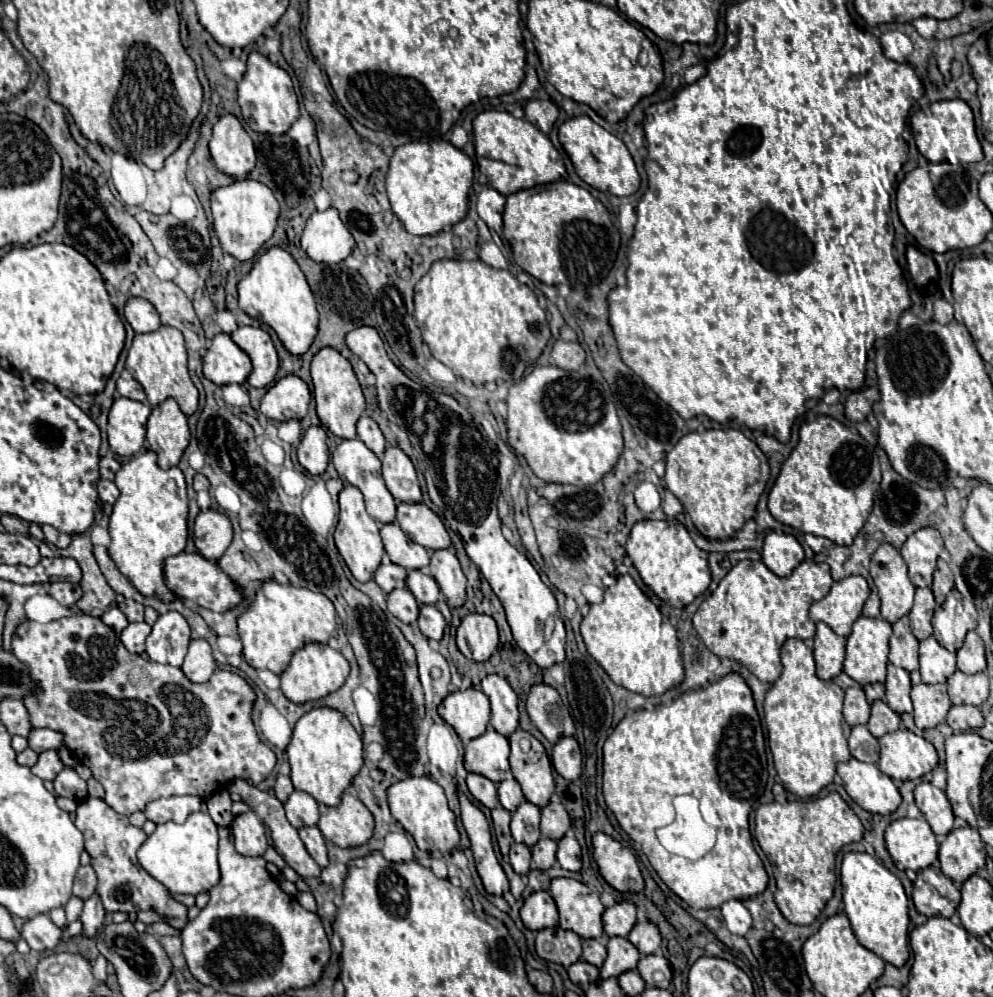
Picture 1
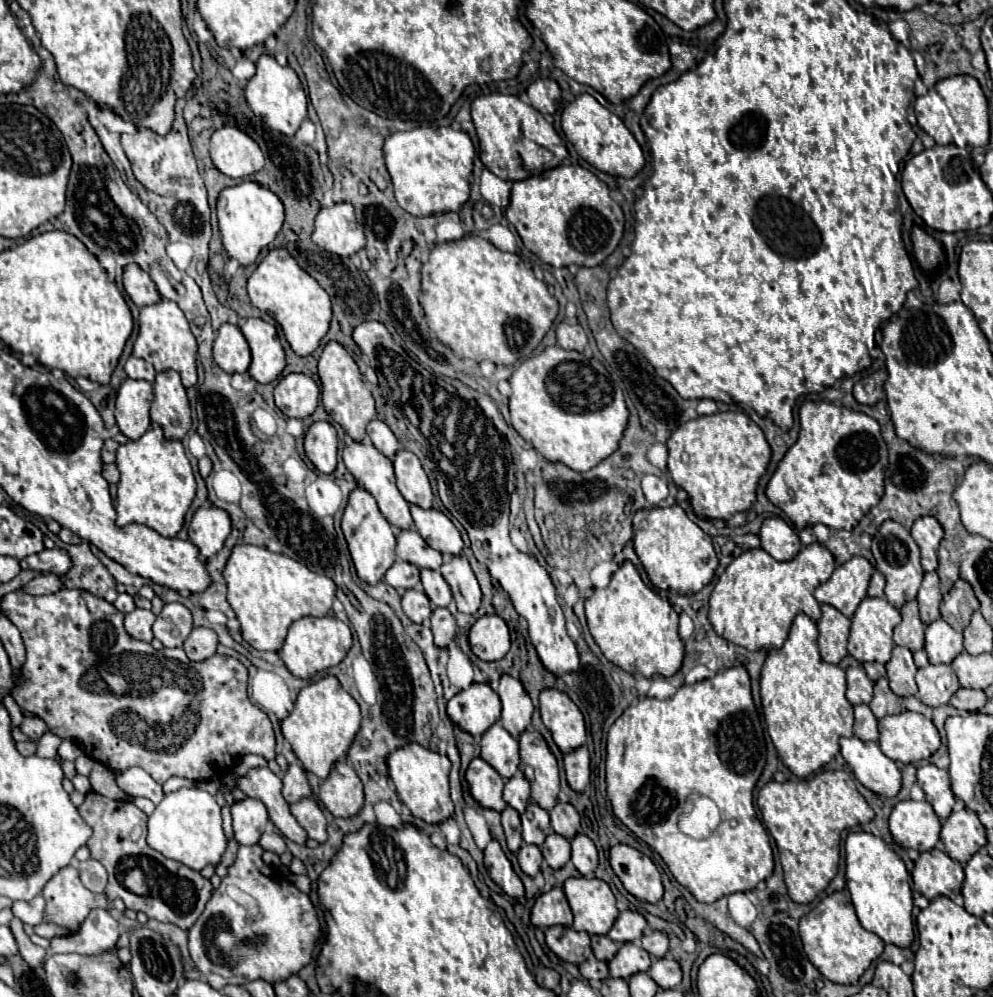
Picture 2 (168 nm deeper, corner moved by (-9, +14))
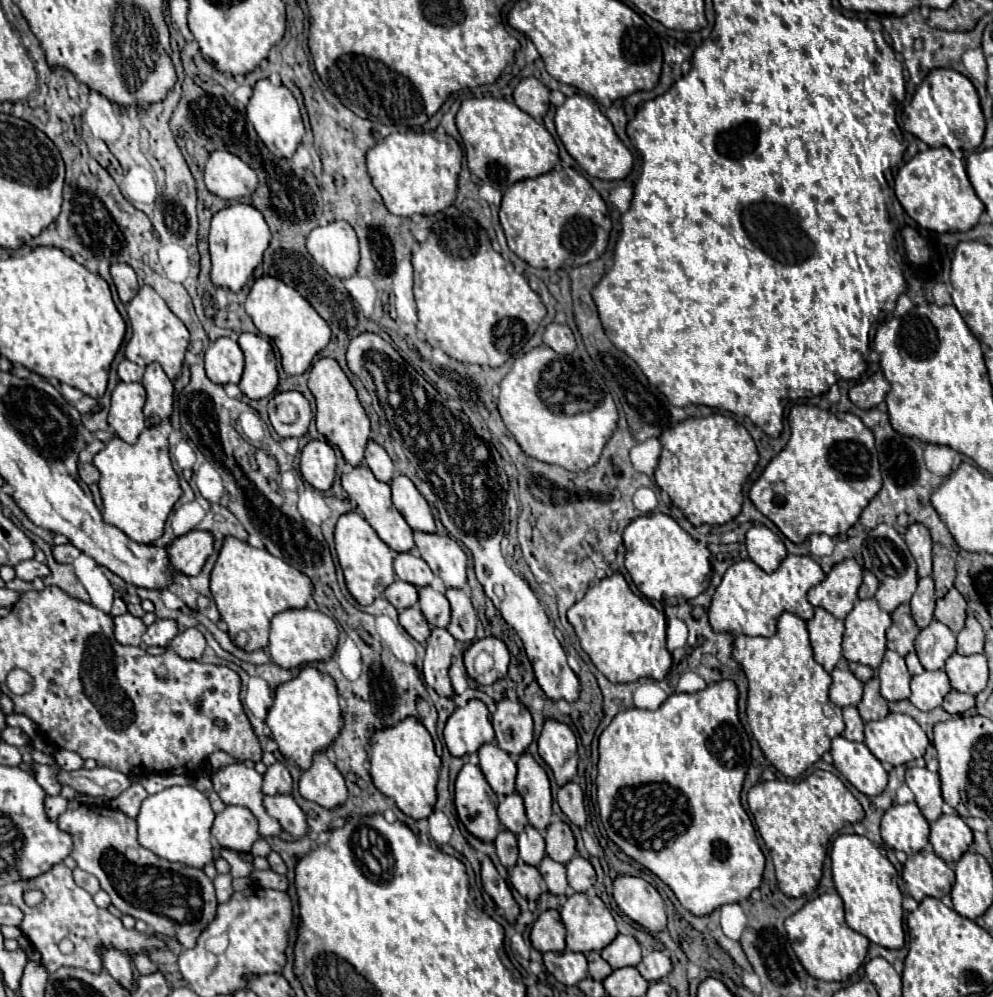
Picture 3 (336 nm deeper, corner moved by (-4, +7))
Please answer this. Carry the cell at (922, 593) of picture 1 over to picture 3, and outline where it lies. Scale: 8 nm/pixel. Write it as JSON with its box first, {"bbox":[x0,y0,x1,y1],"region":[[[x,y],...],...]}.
{"bbox":[910,577,936,629],"region":[[[932,577],[918,579],[918,589],[910,601],[912,607],[912,619],[920,629],[928,627],[934,619],[934,607],[936,607],[936,597],[934,597],[934,581]]]}

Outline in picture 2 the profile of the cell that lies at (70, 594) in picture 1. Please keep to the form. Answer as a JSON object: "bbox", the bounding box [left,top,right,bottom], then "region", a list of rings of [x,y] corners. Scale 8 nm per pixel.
{"bbox":[23,574,61,596],"region":[[[49,574],[49,576],[35,576],[31,582],[27,582],[27,586],[23,586],[23,592],[31,596],[41,596],[41,594],[53,594],[59,588],[61,588],[59,576]]]}

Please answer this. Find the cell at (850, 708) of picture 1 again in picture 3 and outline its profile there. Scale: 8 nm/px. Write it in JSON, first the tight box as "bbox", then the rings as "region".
{"bbox":[830,667,864,707],"region":[[[836,667],[832,671],[832,687],[830,687],[830,701],[838,707],[858,705],[864,693],[864,685],[852,675],[850,669]]]}

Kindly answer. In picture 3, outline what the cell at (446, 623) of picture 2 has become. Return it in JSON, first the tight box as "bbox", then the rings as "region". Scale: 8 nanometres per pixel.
{"bbox":[424,627,454,697],"region":[[[434,627],[428,641],[426,641],[426,657],[424,657],[424,679],[430,687],[436,689],[438,695],[452,697],[452,685],[448,679],[448,667],[452,661],[454,651],[454,637],[448,629]]]}

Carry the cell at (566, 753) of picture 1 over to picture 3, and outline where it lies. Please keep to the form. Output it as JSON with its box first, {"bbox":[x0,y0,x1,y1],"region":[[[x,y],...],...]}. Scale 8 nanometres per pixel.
{"bbox":[558,781,586,827],"region":[[[570,781],[560,787],[558,791],[558,805],[568,815],[572,823],[578,827],[584,827],[586,823],[586,811],[584,811],[584,795],[576,781]]]}

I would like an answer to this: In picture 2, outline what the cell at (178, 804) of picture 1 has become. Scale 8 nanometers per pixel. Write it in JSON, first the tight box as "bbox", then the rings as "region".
{"bbox":[107,768,165,804],"region":[[[111,768],[107,770],[115,776],[117,786],[129,796],[145,796],[155,804],[165,796],[165,792],[161,790],[161,784],[157,784],[143,768],[127,768],[123,772],[115,772]]]}

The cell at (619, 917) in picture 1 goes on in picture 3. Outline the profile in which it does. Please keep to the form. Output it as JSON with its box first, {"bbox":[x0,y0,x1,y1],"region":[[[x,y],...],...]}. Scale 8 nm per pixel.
{"bbox":[602,935,642,969],"region":[[[618,935],[610,945],[602,949],[602,957],[616,969],[622,965],[638,965],[642,959],[640,943],[634,937]]]}

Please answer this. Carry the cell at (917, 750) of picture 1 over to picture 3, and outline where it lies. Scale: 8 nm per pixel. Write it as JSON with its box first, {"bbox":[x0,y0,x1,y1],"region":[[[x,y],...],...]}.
{"bbox":[864,713,930,765],"region":[[[888,713],[884,719],[866,723],[864,733],[866,747],[890,765],[906,765],[922,759],[930,743],[922,727],[902,713]]]}

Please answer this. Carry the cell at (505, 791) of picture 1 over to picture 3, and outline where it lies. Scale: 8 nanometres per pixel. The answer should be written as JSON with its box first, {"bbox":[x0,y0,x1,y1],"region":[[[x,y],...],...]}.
{"bbox":[498,791,528,835],"region":[[[516,791],[500,799],[498,817],[500,817],[500,823],[506,829],[510,829],[514,835],[522,833],[522,829],[528,823],[528,819],[526,819],[526,811],[524,811],[524,801]]]}

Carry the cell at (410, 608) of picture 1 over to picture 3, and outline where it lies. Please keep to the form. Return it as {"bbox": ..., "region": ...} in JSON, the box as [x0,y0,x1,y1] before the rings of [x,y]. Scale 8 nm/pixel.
{"bbox":[400,605,430,643],"region":[[[412,605],[412,607],[408,607],[408,609],[404,609],[400,613],[400,625],[406,629],[406,633],[410,637],[414,637],[420,643],[424,643],[428,639],[428,635],[430,635],[430,625],[424,619],[418,605]]]}

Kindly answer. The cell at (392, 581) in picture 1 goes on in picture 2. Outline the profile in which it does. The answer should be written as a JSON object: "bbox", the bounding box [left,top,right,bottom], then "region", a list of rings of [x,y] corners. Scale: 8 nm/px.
{"bbox":[385,560,419,592],"region":[[[397,560],[385,574],[385,582],[399,592],[419,588],[419,568],[411,566],[409,562]]]}

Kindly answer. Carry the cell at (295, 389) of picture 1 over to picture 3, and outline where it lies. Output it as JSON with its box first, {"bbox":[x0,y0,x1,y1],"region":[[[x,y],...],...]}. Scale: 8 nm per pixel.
{"bbox":[268,391,312,437],"region":[[[284,391],[270,397],[268,417],[280,437],[302,437],[308,431],[312,409],[300,391]]]}

